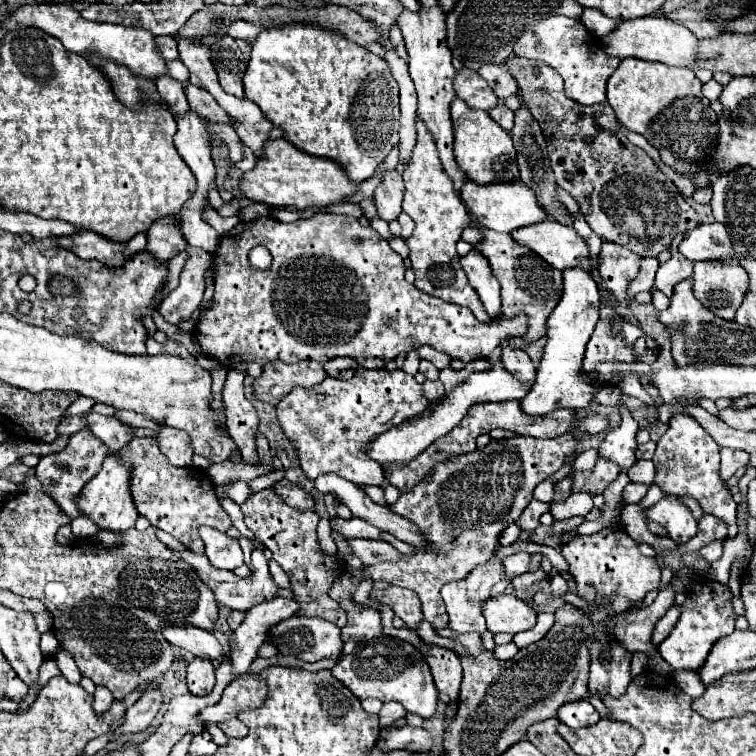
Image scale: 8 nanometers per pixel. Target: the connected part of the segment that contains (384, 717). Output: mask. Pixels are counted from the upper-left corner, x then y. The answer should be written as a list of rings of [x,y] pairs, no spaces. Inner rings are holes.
[[[386,702],[384,706],[382,706],[382,710],[380,710],[380,726],[382,728],[388,728],[388,726],[392,726],[396,720],[400,720],[400,718],[404,718],[406,716],[406,710],[404,710],[404,706],[400,704],[400,702]]]

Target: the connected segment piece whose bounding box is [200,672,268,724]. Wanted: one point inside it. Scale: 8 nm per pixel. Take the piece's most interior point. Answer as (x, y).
(249, 690)

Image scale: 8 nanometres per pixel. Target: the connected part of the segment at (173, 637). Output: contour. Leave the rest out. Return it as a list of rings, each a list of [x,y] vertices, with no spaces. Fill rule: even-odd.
[[[184,626],[184,628],[164,628],[164,638],[178,648],[184,648],[188,652],[192,652],[194,656],[218,662],[224,658],[224,650],[220,646],[220,642],[214,638],[212,632],[204,632],[202,628],[192,628],[192,626]]]

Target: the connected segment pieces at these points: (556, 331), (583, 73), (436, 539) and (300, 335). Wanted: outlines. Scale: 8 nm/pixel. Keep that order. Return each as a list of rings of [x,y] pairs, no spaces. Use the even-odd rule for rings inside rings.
[[[568,268],[562,272],[562,276],[564,276],[564,294],[548,318],[548,336],[546,336],[548,344],[538,366],[536,384],[532,386],[528,396],[520,400],[524,412],[528,412],[530,416],[546,416],[556,408],[582,410],[594,404],[592,394],[596,390],[582,380],[580,368],[586,344],[600,318],[600,294],[592,276],[582,268]]]
[[[562,15],[544,16],[526,30],[514,44],[514,54],[524,58],[538,58],[552,66],[566,84],[566,96],[578,104],[596,104],[606,100],[606,80],[620,66],[620,58],[604,54],[596,36],[592,36],[579,19]]]
[[[568,432],[550,440],[538,440],[530,436],[516,436],[510,440],[492,440],[484,450],[456,456],[446,464],[436,464],[432,474],[424,478],[412,492],[406,492],[390,506],[392,512],[412,520],[420,532],[438,548],[438,552],[416,552],[414,556],[402,556],[398,562],[374,564],[364,570],[348,570],[328,590],[348,614],[348,624],[342,628],[344,642],[354,638],[358,642],[380,636],[380,614],[372,608],[350,602],[350,594],[364,578],[386,580],[390,584],[414,590],[422,600],[424,620],[434,628],[448,626],[448,614],[440,588],[452,580],[466,576],[464,570],[476,568],[488,560],[498,548],[500,532],[516,522],[524,508],[532,500],[534,488],[550,474],[554,474],[570,456],[574,456],[578,440]]]
[[[316,214],[310,220],[296,220],[292,224],[278,222],[270,216],[240,222],[220,238],[212,254],[212,270],[216,292],[196,322],[194,338],[204,356],[218,360],[226,368],[242,362],[266,364],[280,360],[296,364],[300,360],[326,362],[330,358],[350,356],[362,368],[376,370],[384,368],[398,354],[426,344],[468,364],[478,358],[490,358],[504,338],[518,338],[526,332],[524,314],[512,320],[502,318],[500,322],[482,324],[468,308],[416,290],[414,284],[404,280],[402,258],[374,228],[362,226],[354,216]],[[254,246],[266,246],[270,250],[272,264],[268,270],[258,270],[250,264],[248,252]]]

